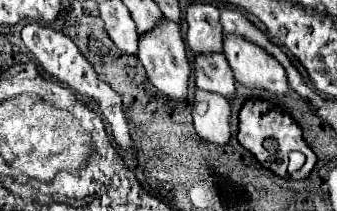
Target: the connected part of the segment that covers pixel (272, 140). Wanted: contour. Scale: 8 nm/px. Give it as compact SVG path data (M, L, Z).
M249 99L249 101L245 101L245 105L239 111L239 133L237 133L237 139L247 151L251 151L259 159L259 163L263 167L271 169L273 173L277 173L281 177L287 175L287 163L289 163L289 153L291 151L301 151L307 157L305 165L299 169L299 179L307 177L311 173L311 169L315 167L315 163L317 163L315 153L303 141L303 133L301 133L299 123L287 111L281 111L279 107L271 105L265 99Z

